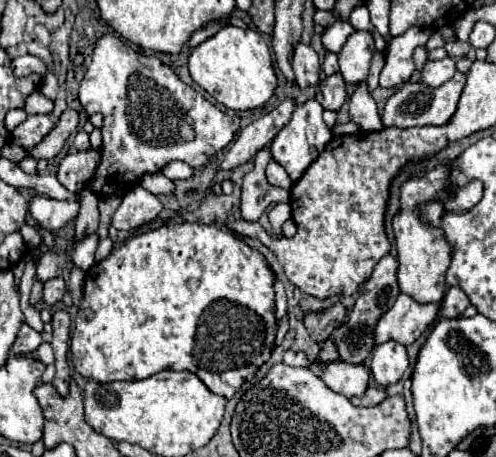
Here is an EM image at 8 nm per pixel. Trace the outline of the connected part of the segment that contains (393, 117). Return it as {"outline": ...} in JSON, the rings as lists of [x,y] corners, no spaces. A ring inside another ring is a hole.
{"outline":[[[456,73],[450,81],[446,81],[444,85],[436,89],[428,85],[418,85],[418,83],[404,83],[392,97],[386,99],[386,105],[382,111],[384,129],[390,129],[390,127],[408,129],[408,127],[418,127],[418,125],[446,125],[450,117],[456,113],[464,83],[466,83],[464,73]]]}

